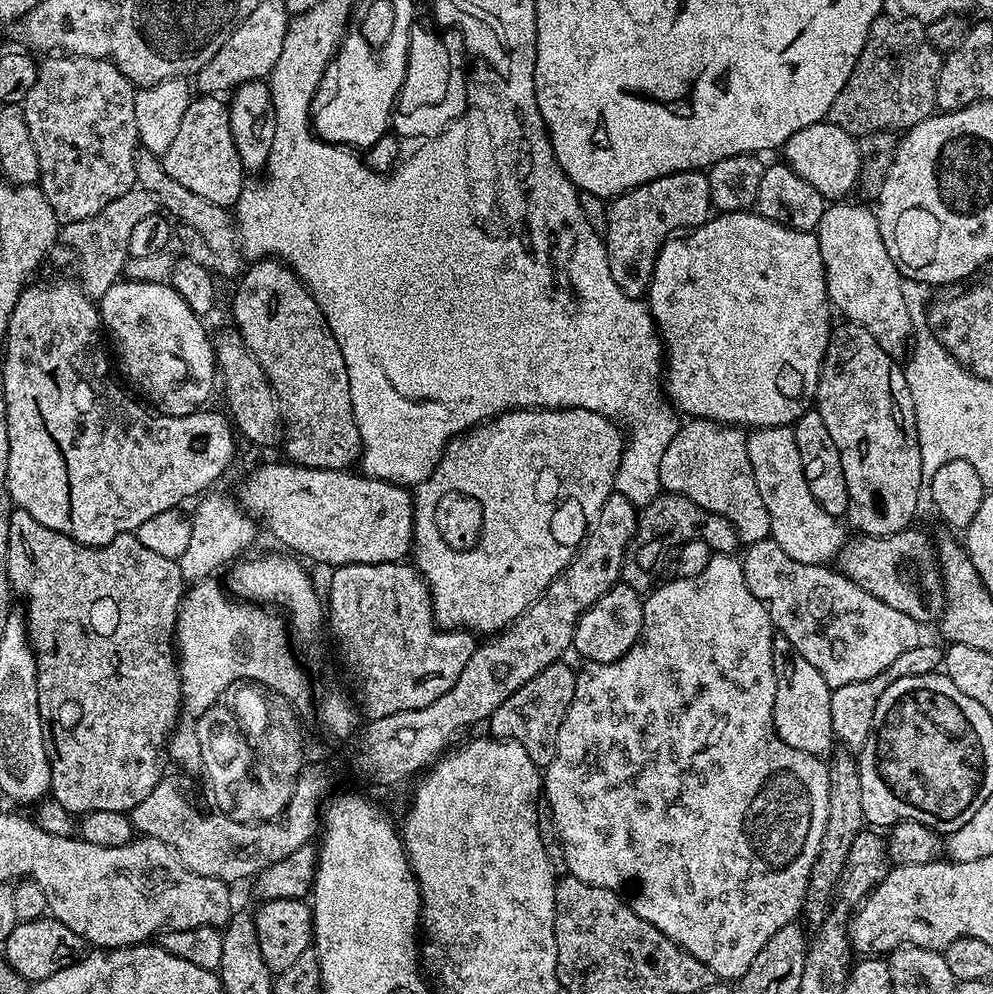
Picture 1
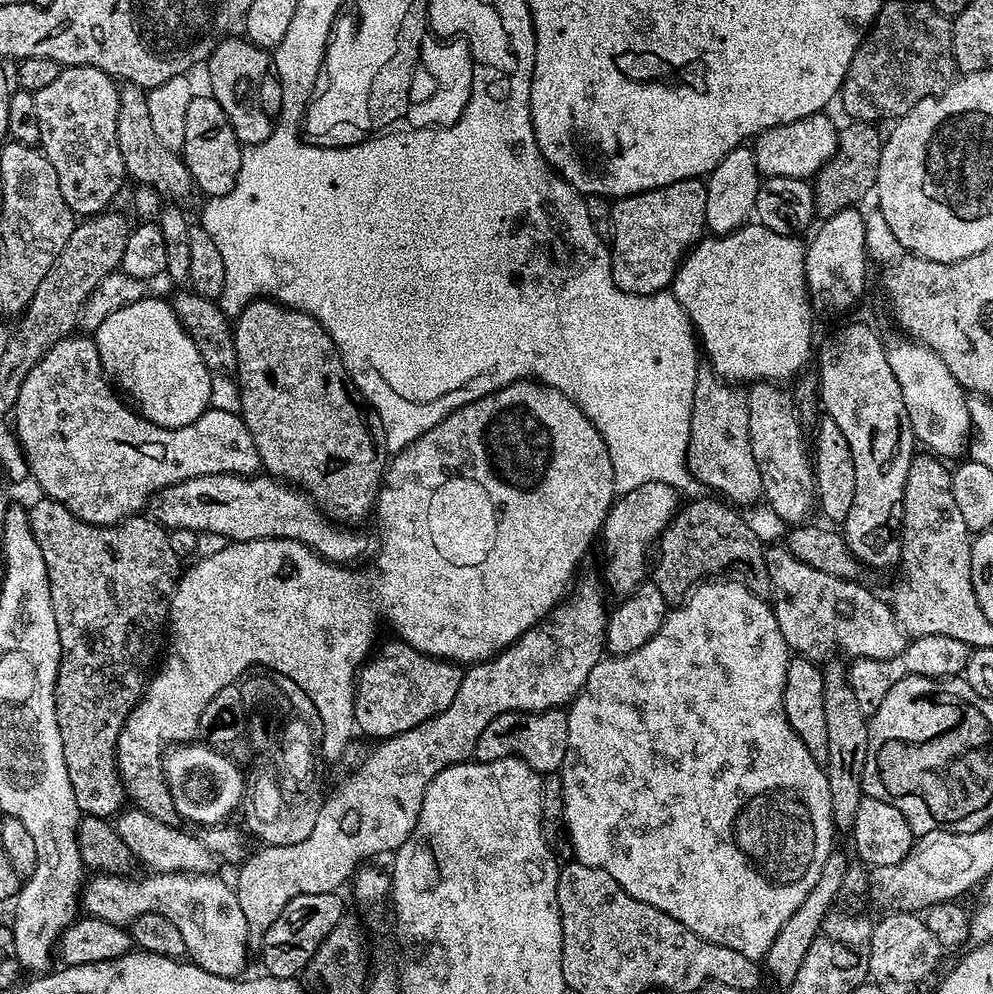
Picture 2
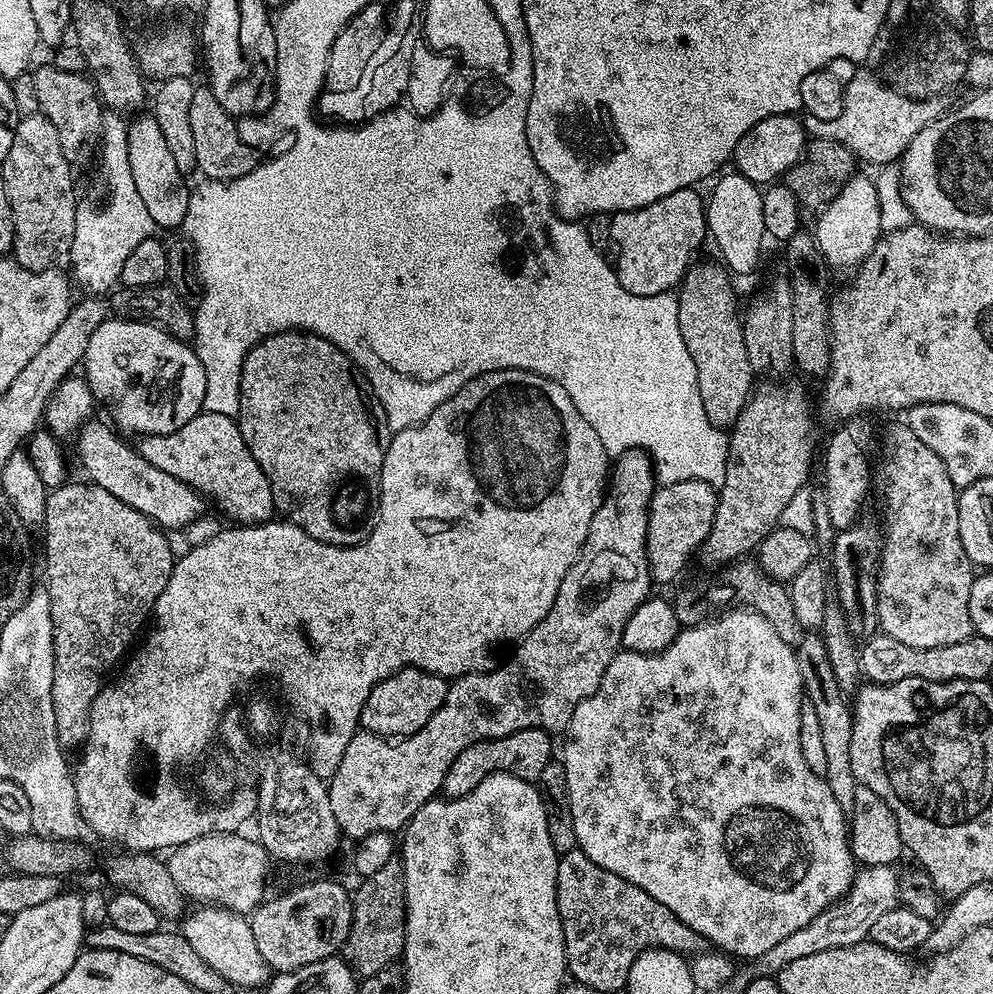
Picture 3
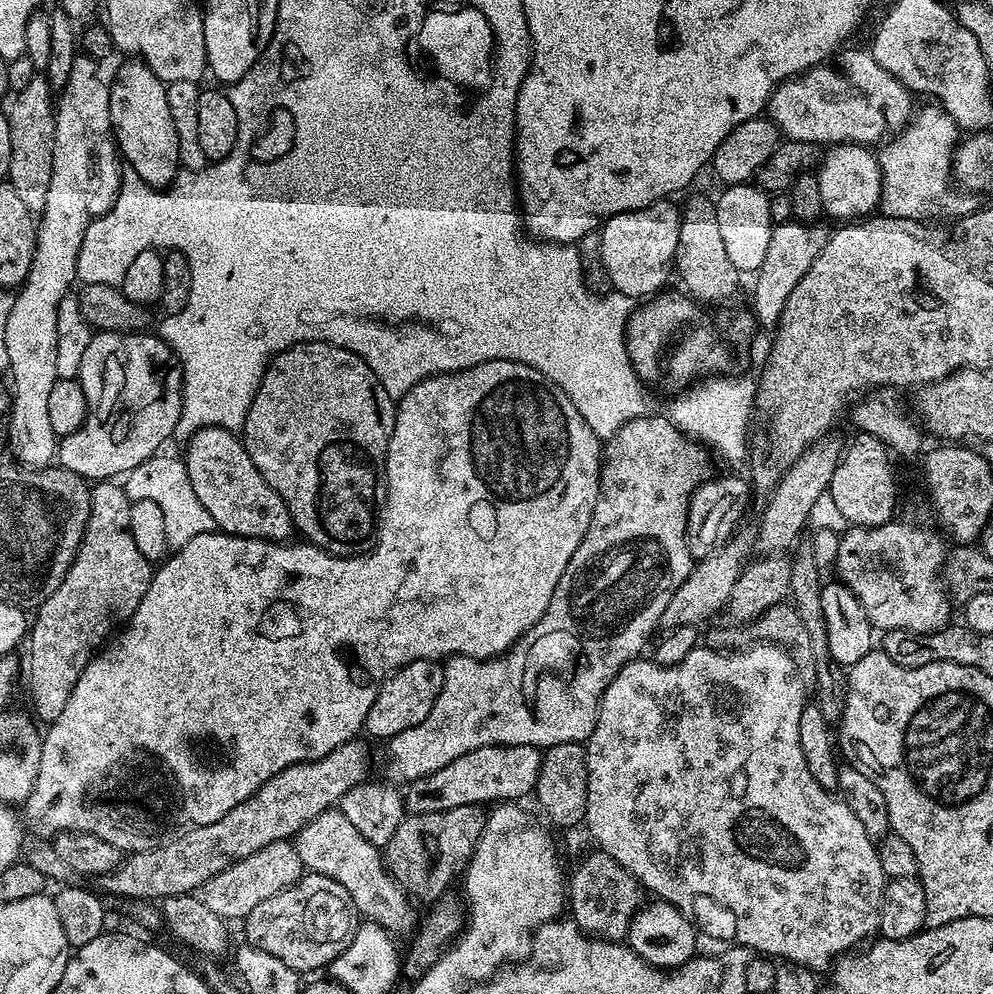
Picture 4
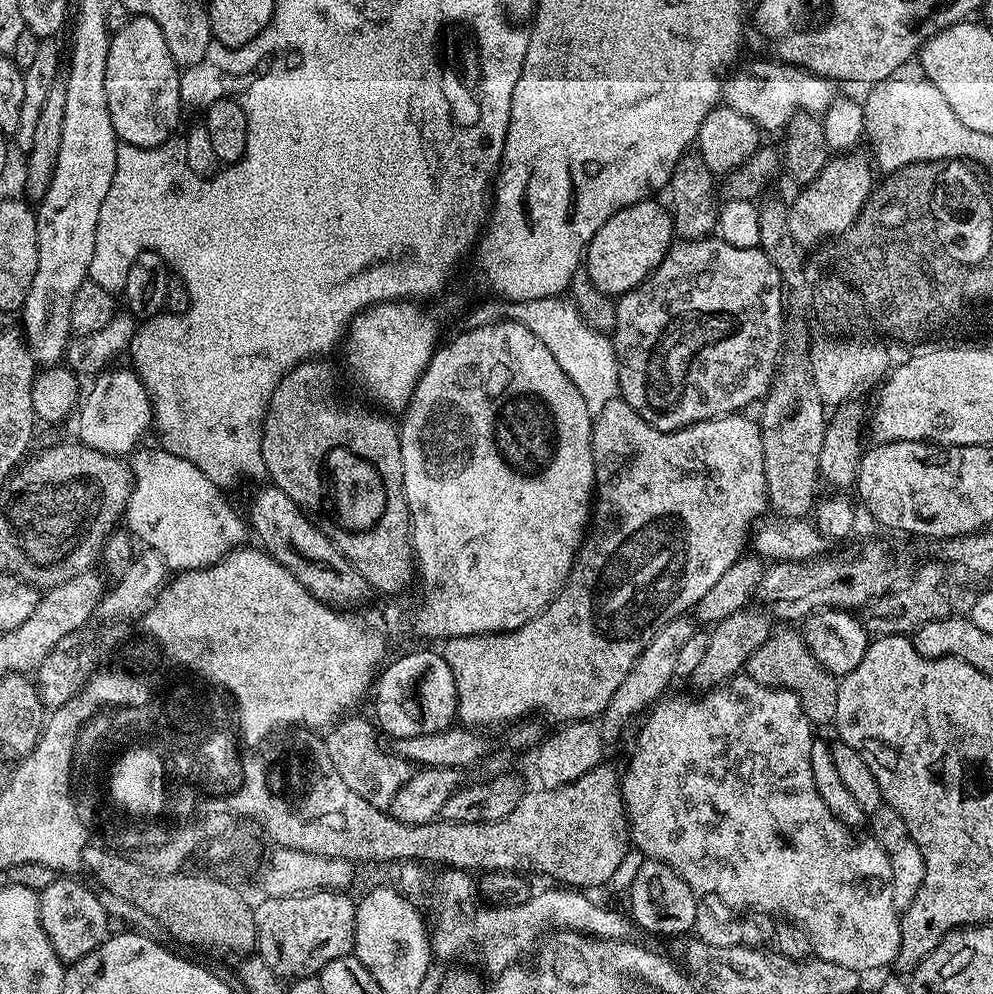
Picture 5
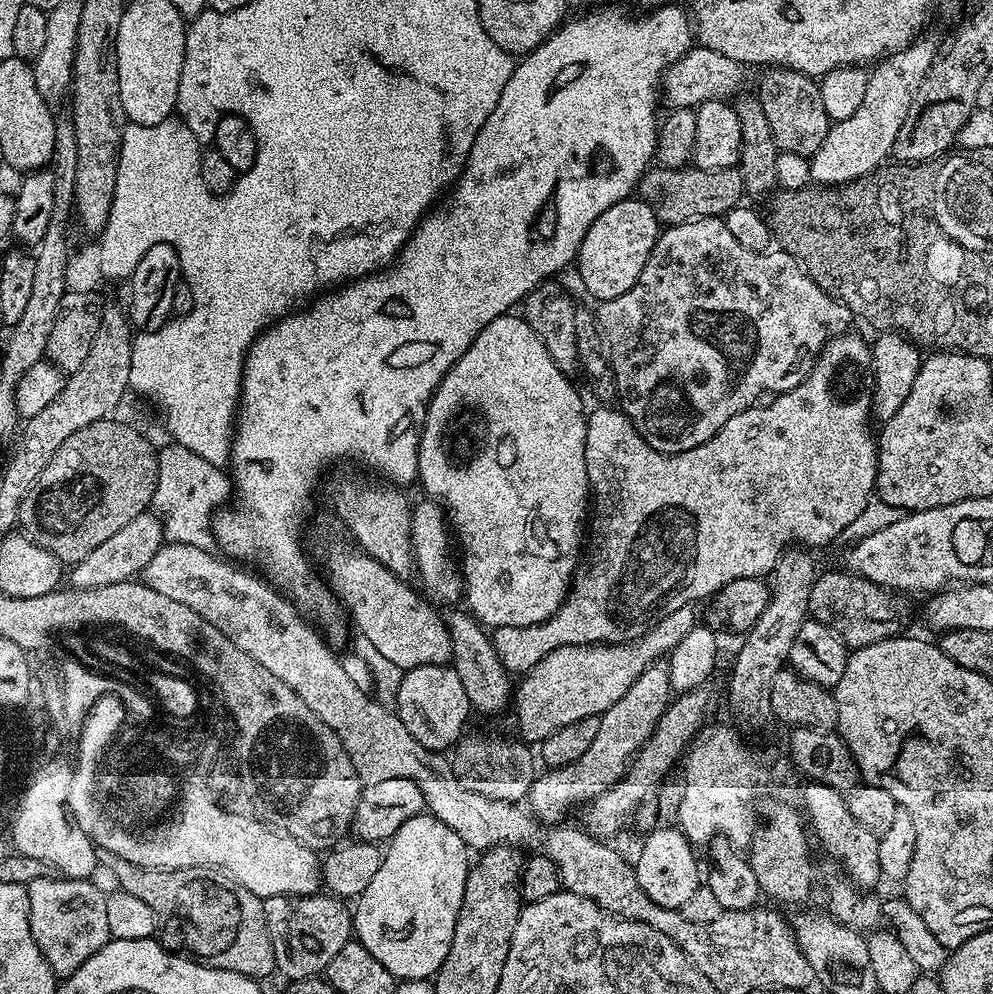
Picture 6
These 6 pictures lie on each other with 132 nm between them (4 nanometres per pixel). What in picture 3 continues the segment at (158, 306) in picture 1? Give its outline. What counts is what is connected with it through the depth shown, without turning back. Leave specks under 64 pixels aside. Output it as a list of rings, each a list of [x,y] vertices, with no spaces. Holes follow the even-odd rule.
[[[104,320],[102,326],[98,326],[94,334],[90,334],[90,342],[86,346],[86,354],[82,361],[83,368],[83,375],[89,385],[97,389],[105,387],[106,395],[116,396],[115,427],[121,433],[133,432],[136,438],[170,434],[174,429],[186,426],[186,422],[190,422],[190,418],[197,416],[204,407],[206,370],[202,370],[202,362],[196,357],[195,347],[146,320]]]

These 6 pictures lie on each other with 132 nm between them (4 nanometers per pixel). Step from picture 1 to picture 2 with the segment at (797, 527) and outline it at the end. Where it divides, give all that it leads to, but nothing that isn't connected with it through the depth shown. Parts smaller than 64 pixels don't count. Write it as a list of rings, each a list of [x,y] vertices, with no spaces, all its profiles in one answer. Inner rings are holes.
[[[756,382],[747,389],[750,410],[750,450],[760,471],[763,499],[768,500],[772,512],[788,526],[807,521],[814,512],[816,499],[816,478],[810,452],[804,449],[804,432],[800,429],[802,417],[794,396],[787,387],[776,382]]]

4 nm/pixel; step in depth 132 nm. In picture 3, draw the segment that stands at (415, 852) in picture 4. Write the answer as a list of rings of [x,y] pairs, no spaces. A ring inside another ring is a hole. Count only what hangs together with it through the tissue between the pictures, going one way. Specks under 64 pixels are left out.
[[[393,858],[386,862],[386,866],[382,866],[382,870],[363,877],[359,883],[356,892],[354,888],[351,893],[352,925],[348,941],[342,949],[342,956],[361,977],[366,977],[373,976],[383,968],[393,967],[404,955],[404,865],[399,859]]]

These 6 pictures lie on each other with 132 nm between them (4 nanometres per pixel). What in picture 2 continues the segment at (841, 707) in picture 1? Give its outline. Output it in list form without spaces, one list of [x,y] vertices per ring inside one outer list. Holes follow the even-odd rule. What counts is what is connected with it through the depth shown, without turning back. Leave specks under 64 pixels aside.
[[[930,634],[909,639],[904,648],[894,658],[874,660],[870,656],[862,656],[851,661],[847,667],[848,686],[853,688],[862,711],[874,713],[882,706],[882,698],[890,694],[898,682],[907,676],[925,676],[931,680],[947,680],[956,678],[964,671],[973,649],[966,642],[958,642],[958,638],[946,638],[946,634]]]

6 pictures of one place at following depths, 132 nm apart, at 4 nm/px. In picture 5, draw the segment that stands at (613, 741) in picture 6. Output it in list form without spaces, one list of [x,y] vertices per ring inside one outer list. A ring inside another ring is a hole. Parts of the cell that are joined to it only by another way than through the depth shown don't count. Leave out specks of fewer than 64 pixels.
[[[687,615],[675,616],[670,622],[666,622],[666,626],[662,626],[658,634],[654,634],[646,650],[642,650],[634,666],[630,666],[630,674],[626,674],[626,678],[622,678],[622,686],[614,690],[614,698],[610,698],[602,717],[603,723],[608,723],[609,737],[618,735],[620,728],[626,727],[636,715],[639,717],[669,691],[668,683],[676,676],[678,654],[682,651],[682,646],[686,646],[686,642],[690,642],[690,638],[698,630],[697,625],[688,619]]]

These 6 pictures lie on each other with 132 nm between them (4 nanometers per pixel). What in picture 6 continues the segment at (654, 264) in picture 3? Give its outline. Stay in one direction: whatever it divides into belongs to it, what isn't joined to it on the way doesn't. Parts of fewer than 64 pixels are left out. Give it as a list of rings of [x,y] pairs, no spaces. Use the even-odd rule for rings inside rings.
[[[629,198],[610,206],[606,214],[598,214],[594,218],[594,226],[586,230],[586,238],[582,238],[580,253],[576,255],[575,267],[580,267],[580,280],[584,288],[593,296],[593,301],[599,302],[618,298],[618,294],[626,294],[638,282],[638,274],[642,274],[642,266],[646,266],[646,258],[650,258],[650,250],[654,250],[656,239],[660,237],[662,225],[657,220],[654,210],[644,200]]]

